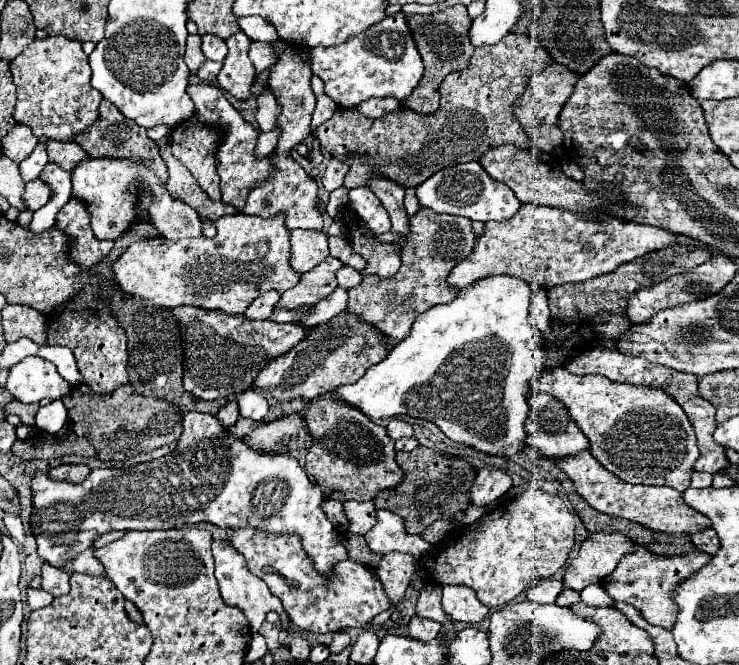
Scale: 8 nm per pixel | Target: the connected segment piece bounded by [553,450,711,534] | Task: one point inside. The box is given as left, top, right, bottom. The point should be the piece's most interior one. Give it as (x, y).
(661, 508)

